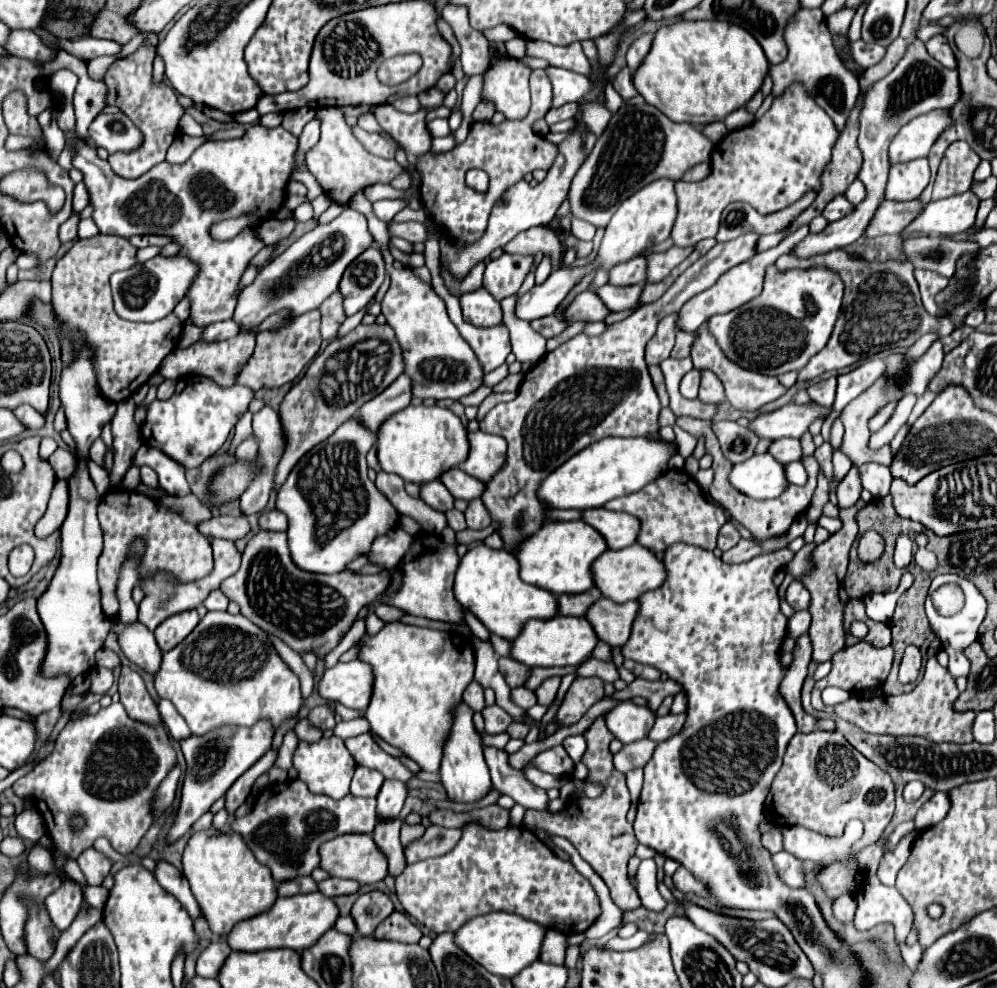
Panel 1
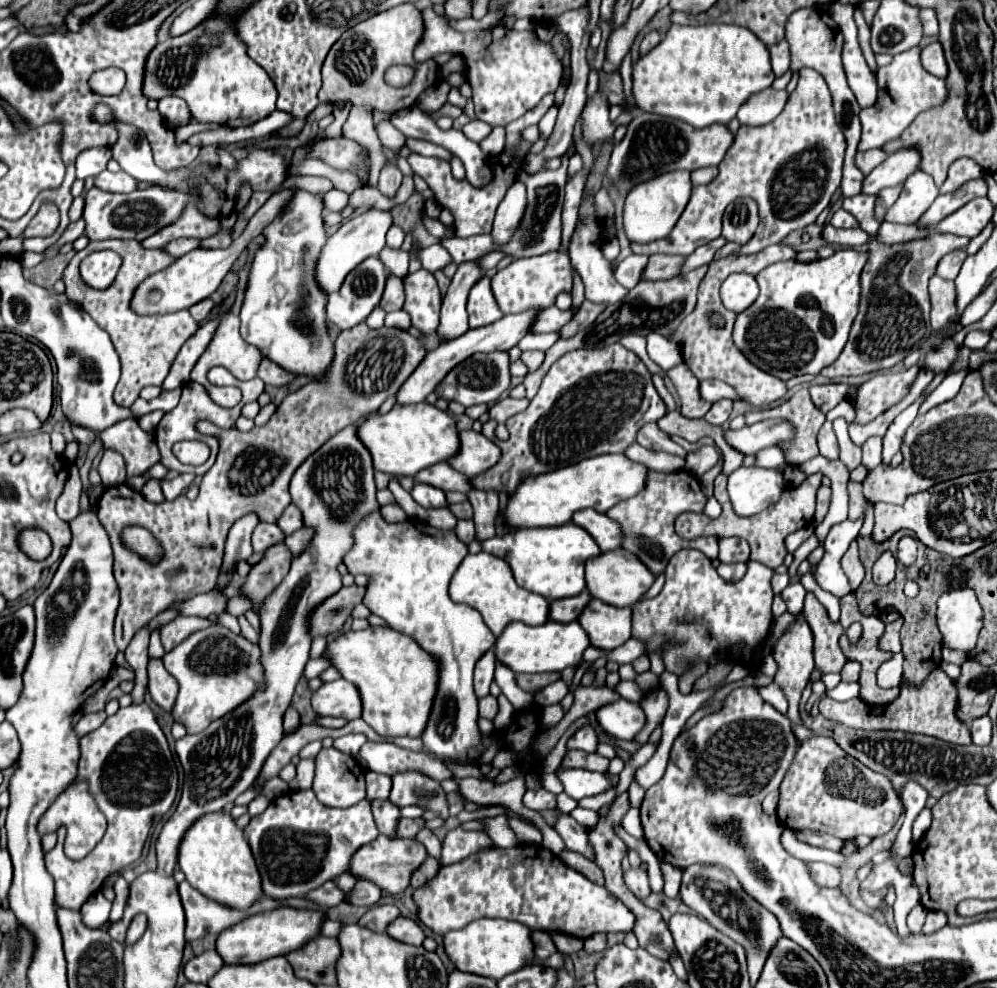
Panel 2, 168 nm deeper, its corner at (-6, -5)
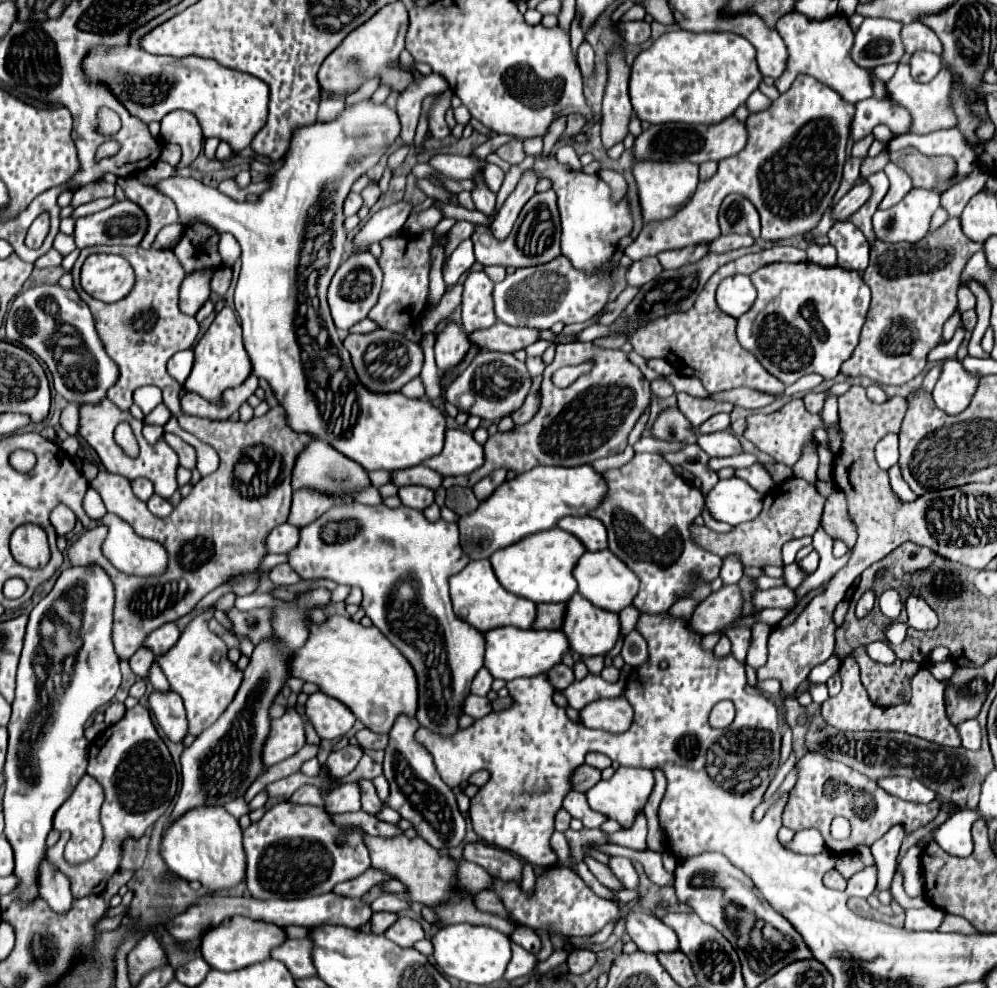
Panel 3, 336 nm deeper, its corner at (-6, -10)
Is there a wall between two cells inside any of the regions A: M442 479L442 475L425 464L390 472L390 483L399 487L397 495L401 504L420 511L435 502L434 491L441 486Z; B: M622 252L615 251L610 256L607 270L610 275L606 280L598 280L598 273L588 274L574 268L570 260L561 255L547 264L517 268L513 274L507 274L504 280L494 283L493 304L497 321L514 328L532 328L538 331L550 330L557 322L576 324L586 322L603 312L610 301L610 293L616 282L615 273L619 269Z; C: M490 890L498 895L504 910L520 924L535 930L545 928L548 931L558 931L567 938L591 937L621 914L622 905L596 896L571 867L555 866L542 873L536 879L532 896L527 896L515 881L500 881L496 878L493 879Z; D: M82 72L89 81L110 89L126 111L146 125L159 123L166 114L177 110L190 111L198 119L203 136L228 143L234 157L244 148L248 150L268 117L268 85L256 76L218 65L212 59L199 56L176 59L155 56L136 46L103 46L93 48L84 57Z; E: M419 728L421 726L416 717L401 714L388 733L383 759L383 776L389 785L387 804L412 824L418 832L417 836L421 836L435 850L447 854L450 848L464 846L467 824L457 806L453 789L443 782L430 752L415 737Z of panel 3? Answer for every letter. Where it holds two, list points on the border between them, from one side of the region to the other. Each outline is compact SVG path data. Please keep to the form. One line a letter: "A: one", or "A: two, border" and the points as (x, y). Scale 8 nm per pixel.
A: two, border (399, 487), (402, 485), (418, 484), (425, 485), (433, 491)
B: one
C: one
D: one
E: one

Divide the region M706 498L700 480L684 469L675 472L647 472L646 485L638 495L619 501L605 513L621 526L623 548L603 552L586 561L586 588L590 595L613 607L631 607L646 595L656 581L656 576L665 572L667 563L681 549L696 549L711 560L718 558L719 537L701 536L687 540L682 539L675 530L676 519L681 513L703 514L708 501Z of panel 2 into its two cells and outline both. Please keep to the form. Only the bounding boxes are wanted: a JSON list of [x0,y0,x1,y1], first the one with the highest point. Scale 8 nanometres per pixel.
[[605,469,719,576],[585,548,656,607]]

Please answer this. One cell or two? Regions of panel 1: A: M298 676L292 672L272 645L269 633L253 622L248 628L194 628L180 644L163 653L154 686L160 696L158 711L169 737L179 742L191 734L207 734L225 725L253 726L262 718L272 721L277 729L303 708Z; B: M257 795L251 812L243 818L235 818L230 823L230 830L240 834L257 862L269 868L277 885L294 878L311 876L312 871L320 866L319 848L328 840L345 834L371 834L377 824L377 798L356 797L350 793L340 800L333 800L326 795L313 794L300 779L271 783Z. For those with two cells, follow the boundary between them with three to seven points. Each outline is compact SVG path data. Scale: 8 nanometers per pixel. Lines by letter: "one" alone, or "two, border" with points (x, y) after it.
A: two, border (161, 699), (165, 698), (172, 704), (192, 733)
B: one

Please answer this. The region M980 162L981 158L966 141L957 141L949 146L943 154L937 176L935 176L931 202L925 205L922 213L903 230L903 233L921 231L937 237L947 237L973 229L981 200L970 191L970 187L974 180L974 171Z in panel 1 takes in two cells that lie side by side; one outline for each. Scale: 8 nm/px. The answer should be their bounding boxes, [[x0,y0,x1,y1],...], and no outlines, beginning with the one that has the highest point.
[[931,141,981,201],[903,190,981,237]]

